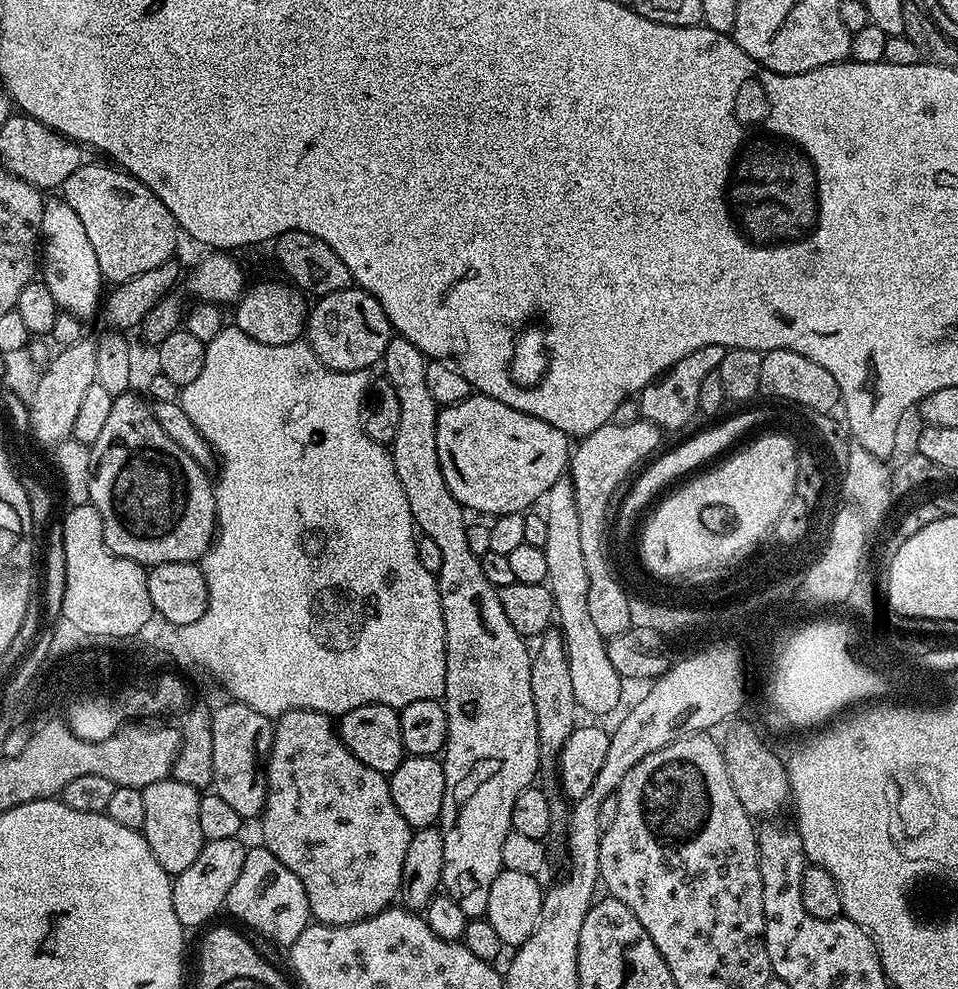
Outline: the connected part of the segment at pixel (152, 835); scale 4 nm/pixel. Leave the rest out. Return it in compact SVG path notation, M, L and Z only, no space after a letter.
M171 778L162 782L154 782L142 790L142 802L146 813L146 822L142 829L144 841L150 846L154 858L158 858L158 866L175 878L186 866L202 854L205 846L202 825L198 822L198 802L201 793L195 788L186 786L186 782L178 782Z

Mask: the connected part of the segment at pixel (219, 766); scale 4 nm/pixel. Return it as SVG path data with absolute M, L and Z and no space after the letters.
M227 702L220 709L215 709L212 712L212 741L214 742L214 778L212 779L212 788L214 789L214 794L218 798L223 798L225 802L230 805L234 810L238 810L238 814L242 818L248 818L248 816L253 816L253 818L259 817L264 811L264 803L268 797L268 778L266 775L266 761L268 758L268 753L272 750L272 733L274 731L274 724L271 719L262 714L258 714L258 710L254 710L248 704L242 704L239 702Z

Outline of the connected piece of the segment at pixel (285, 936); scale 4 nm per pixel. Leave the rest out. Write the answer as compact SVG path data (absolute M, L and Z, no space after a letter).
M263 846L248 848L246 862L242 862L242 870L234 886L230 886L224 908L234 919L241 920L245 929L253 928L258 935L284 946L294 943L298 934L302 934L310 923L306 890L298 874L282 866L282 862L278 862L278 858L274 858L274 854Z

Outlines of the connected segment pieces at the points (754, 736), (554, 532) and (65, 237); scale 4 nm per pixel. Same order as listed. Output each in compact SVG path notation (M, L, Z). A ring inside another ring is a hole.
M733 723L728 733L722 736L724 761L730 774L730 782L734 786L734 794L738 794L738 802L742 802L742 810L746 810L753 818L772 818L775 812L789 807L790 791L788 788L788 769L783 759L776 757L776 752L748 724Z
M561 478L550 486L542 501L546 518L546 581L552 589L554 616L559 631L564 637L564 649L570 662L570 682L574 685L574 698L581 709L604 716L620 704L621 676L610 662L607 654L606 637L598 634L598 626L590 618L588 605L588 567L584 557L584 535L580 529L578 506L574 498L571 479Z
M62 196L45 199L40 233L40 274L57 307L81 318L92 316L95 312L97 315L102 300L100 288L104 286L98 258L95 257L94 246L91 245L78 214Z

